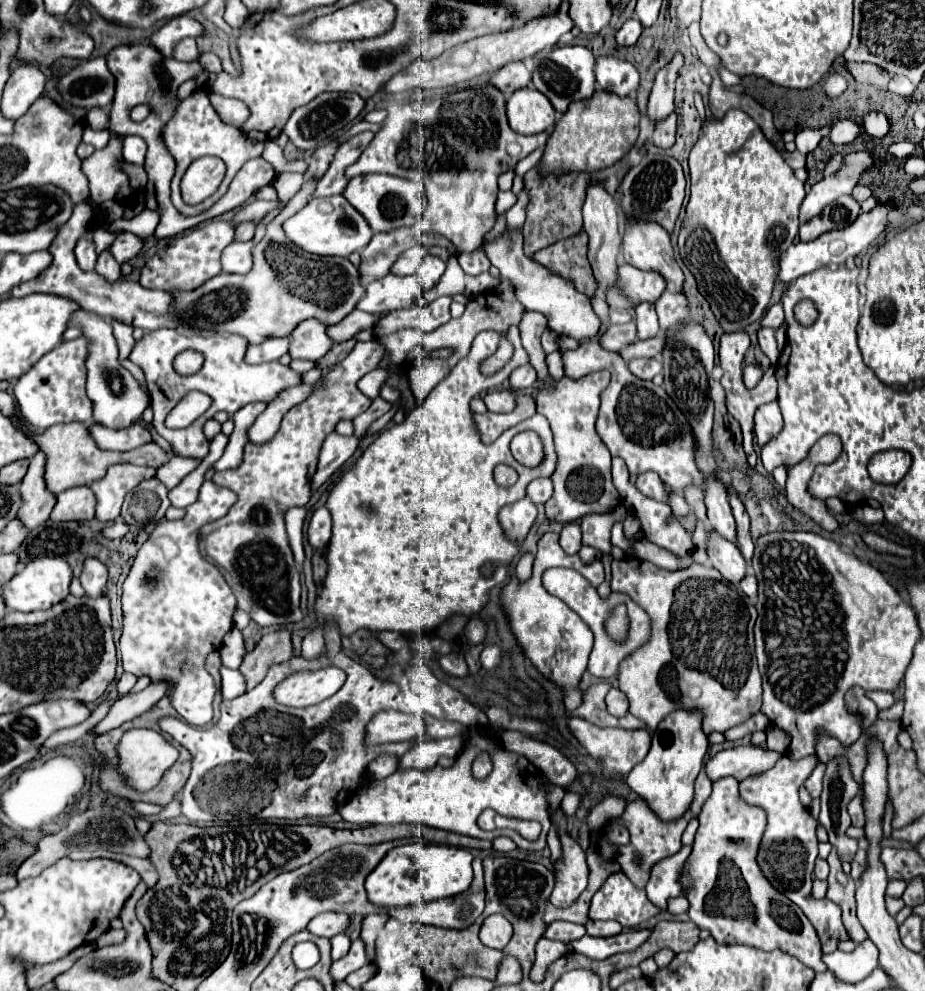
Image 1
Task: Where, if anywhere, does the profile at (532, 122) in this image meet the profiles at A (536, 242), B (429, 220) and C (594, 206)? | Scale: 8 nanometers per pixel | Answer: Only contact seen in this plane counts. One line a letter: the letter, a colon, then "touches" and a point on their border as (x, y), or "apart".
A: apart
B: touches (515, 130)
C: apart

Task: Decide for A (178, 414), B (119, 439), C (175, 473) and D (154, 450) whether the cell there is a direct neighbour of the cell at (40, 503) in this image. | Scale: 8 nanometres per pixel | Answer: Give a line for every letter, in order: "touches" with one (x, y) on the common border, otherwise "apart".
A: apart
B: apart
C: apart
D: touches (43, 474)

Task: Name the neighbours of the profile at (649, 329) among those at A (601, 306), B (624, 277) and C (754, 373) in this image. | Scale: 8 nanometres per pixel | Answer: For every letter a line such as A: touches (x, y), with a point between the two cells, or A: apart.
A: apart
B: touches (642, 302)
C: apart

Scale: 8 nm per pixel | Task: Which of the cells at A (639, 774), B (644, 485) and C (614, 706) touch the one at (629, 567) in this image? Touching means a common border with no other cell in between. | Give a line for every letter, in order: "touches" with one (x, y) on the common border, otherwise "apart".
A: touches (688, 711)
B: apart
C: touches (625, 694)

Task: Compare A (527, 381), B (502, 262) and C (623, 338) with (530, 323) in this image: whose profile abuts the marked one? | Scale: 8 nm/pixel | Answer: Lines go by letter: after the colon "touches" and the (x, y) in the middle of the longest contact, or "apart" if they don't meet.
A: touches (535, 371)
B: touches (540, 313)
C: apart

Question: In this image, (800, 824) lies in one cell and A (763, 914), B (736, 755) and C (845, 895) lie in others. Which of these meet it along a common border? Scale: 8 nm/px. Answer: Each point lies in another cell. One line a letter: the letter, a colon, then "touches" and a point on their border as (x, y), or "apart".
A: touches (763, 871)
B: touches (763, 771)
C: touches (840, 915)

